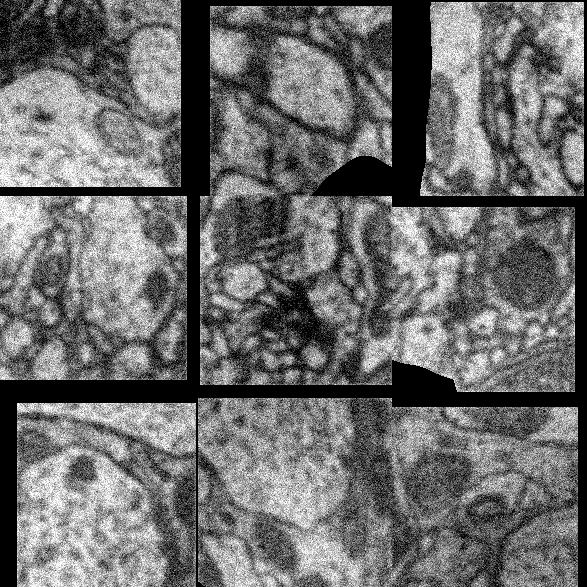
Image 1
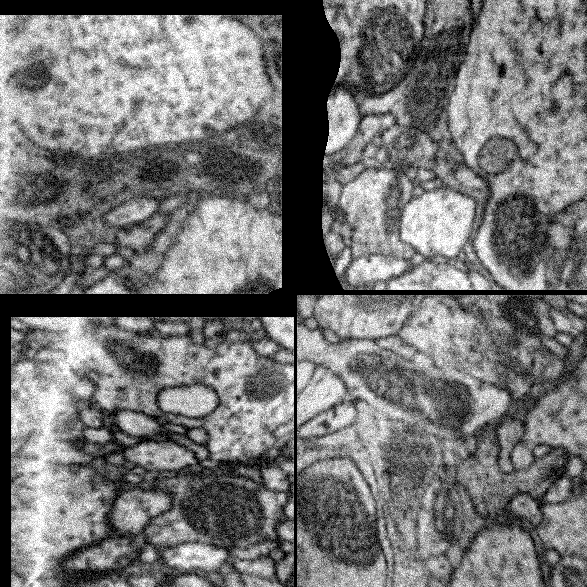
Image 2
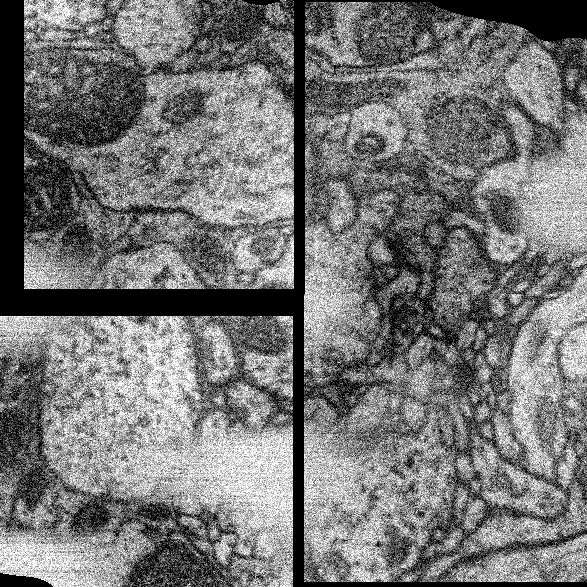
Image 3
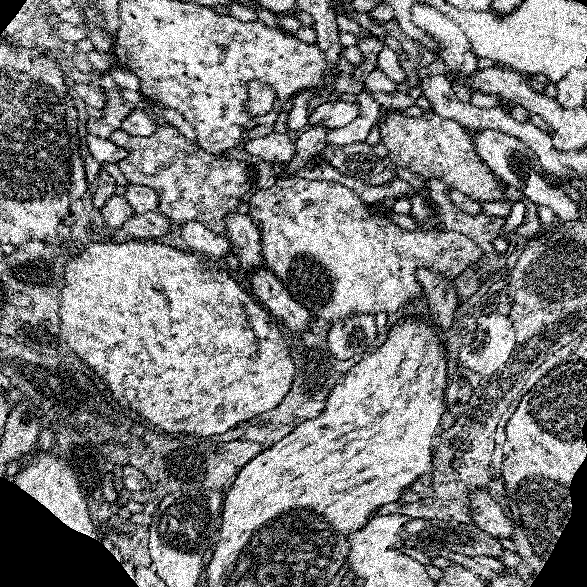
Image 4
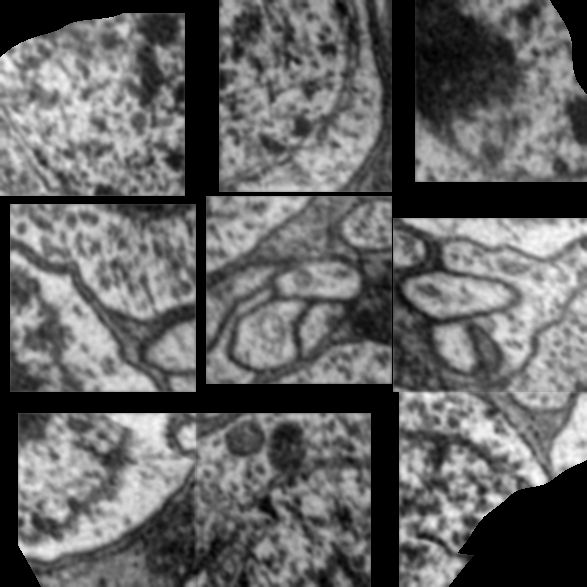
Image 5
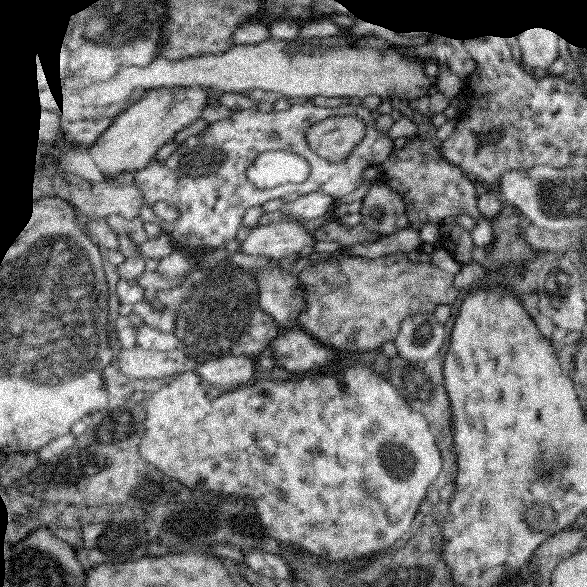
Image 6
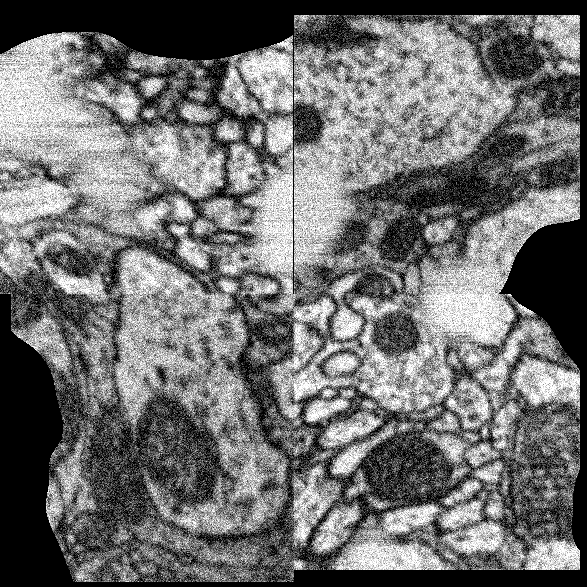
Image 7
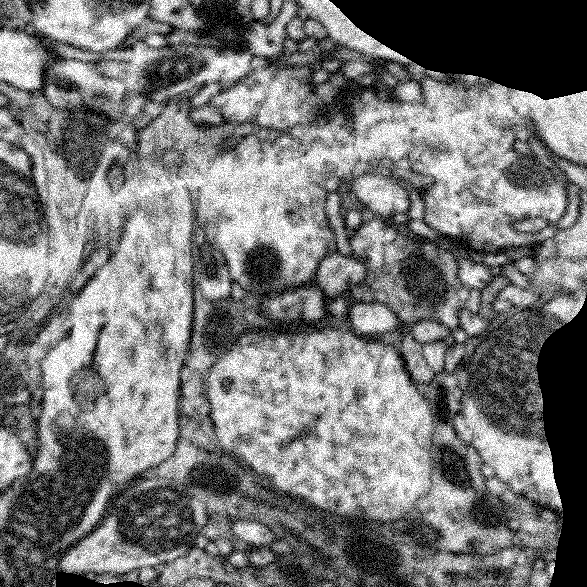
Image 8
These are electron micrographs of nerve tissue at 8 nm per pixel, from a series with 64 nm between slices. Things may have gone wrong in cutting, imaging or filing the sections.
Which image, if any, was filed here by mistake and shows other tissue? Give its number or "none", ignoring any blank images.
5

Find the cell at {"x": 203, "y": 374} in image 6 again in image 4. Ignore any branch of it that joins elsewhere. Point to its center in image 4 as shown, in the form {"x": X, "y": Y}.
{"x": 200, "y": 239}

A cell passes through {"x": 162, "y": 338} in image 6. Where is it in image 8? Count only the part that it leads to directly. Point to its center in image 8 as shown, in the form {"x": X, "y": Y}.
{"x": 434, "y": 356}

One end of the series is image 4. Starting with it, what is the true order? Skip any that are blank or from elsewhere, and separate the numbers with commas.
4, 3, 8, 1, 2, 6, 7

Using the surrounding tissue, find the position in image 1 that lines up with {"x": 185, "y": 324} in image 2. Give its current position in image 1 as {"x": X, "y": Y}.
{"x": 500, "y": 149}

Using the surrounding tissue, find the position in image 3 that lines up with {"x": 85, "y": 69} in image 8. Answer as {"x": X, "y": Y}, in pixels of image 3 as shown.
{"x": 537, "y": 131}

